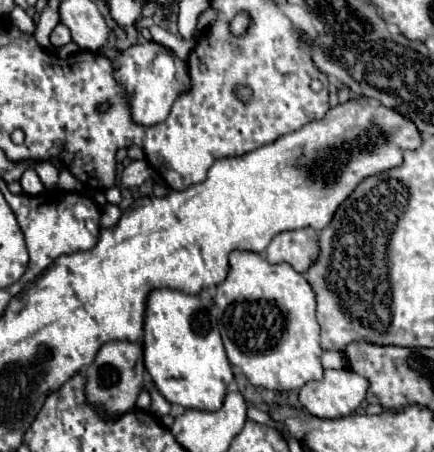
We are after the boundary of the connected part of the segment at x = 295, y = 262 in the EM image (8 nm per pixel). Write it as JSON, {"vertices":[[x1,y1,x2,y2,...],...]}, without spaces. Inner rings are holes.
{"vertices":[[292,230,274,236,264,252,270,264,290,264,296,272,306,272,308,266,318,258,318,234,316,230]]}

